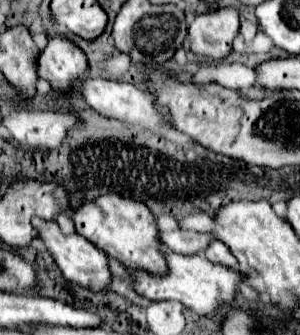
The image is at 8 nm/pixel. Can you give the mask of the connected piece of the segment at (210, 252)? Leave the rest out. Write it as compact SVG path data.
M211 241L209 247L205 249L205 255L207 255L207 259L209 259L211 263L221 263L221 265L231 267L231 269L237 267L235 257L233 257L231 251L227 249L227 245L221 243L221 241Z

